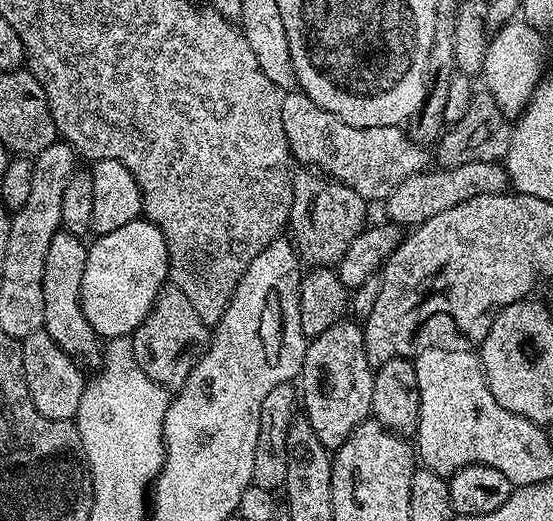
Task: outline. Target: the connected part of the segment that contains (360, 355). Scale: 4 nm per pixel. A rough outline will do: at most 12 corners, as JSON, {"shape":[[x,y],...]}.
{"shape":[[339,320],[307,343],[305,420],[337,450],[371,415],[362,328]]}

